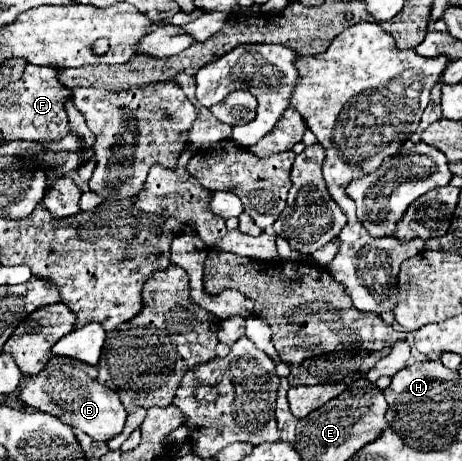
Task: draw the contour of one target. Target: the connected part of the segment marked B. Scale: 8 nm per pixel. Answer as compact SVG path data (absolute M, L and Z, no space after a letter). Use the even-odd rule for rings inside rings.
M64 361L48 363L44 371L40 371L40 375L22 375L18 387L18 399L44 413L56 415L58 419L62 419L62 423L68 423L70 427L84 431L92 439L100 439L100 441L108 441L116 437L126 421L126 411L116 391L88 377L82 369L74 367L72 363L64 363Z

